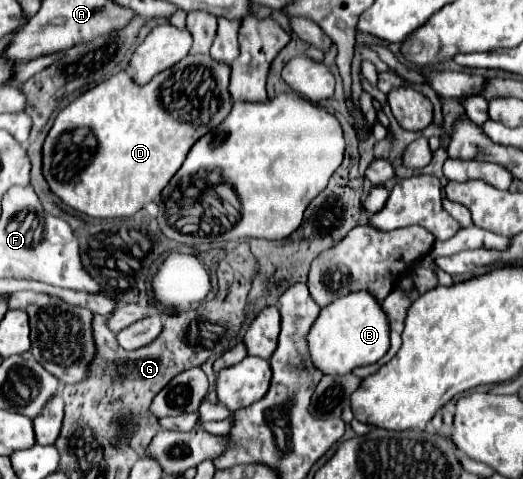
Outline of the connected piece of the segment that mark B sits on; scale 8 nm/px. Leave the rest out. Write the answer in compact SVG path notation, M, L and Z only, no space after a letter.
M370 291L350 293L320 311L320 317L310 329L308 343L314 365L324 371L324 375L346 375L354 367L370 365L384 357L390 347L390 321Z

